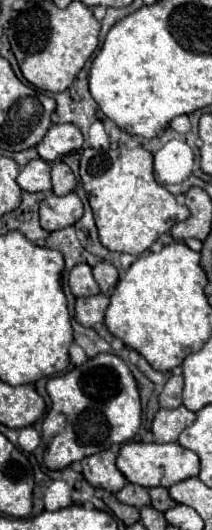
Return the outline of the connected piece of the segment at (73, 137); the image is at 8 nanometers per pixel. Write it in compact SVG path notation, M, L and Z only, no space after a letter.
M56 123L48 129L46 137L36 145L38 155L44 161L56 161L72 151L78 151L82 147L82 133L72 123Z

